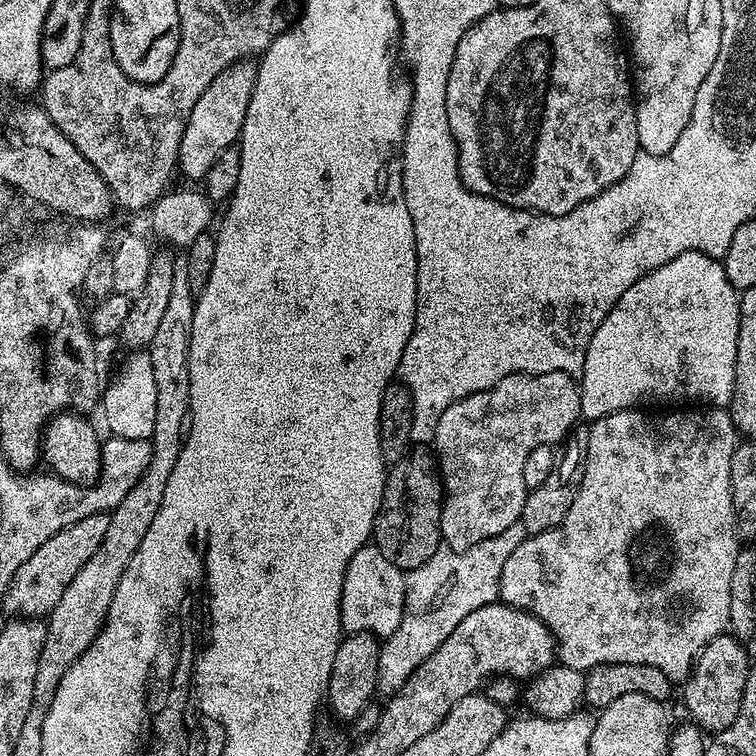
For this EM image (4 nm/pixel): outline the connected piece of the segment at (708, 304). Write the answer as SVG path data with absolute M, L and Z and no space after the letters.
M678 254L678 258L638 277L602 318L584 352L584 372L578 377L581 417L591 422L627 408L656 406L652 404L728 408L734 394L739 325L738 289L730 282L723 263L712 256Z

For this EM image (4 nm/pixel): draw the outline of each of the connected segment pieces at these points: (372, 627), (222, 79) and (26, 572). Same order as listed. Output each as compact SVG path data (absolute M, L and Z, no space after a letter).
M365 546L350 558L350 566L346 566L346 582L342 582L342 598L340 599L340 627L345 633L368 632L377 638L387 638L398 630L404 613L404 599L406 588L404 586L405 573L390 558L380 553L379 547Z
M255 59L239 60L237 64L222 70L222 74L218 74L218 78L214 78L210 86L202 90L202 98L198 98L198 102L194 102L194 110L190 110L190 118L186 122L186 130L176 155L179 175L184 175L188 180L203 181L214 166L218 154L239 141L240 131L246 122L246 110L254 94L257 67Z
M107 512L90 514L90 518L82 518L82 522L74 522L74 526L66 526L54 538L46 538L22 566L18 566L18 574L10 582L8 592L2 598L2 604L9 608L11 615L16 618L44 618L58 606L58 598L62 598L66 586L74 582L74 576L90 557L102 546L102 538L106 538L106 530L112 521Z

